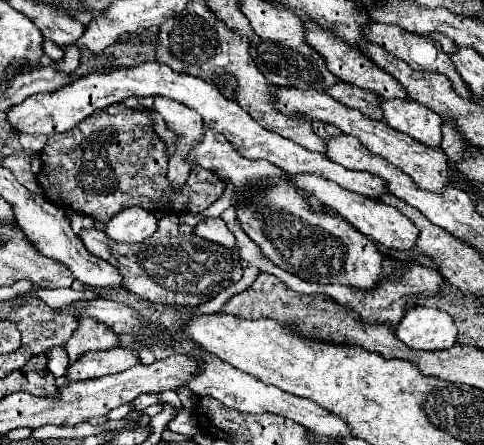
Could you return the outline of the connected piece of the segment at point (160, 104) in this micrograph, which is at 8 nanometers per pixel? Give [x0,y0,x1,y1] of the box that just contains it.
[155,97,205,191]

